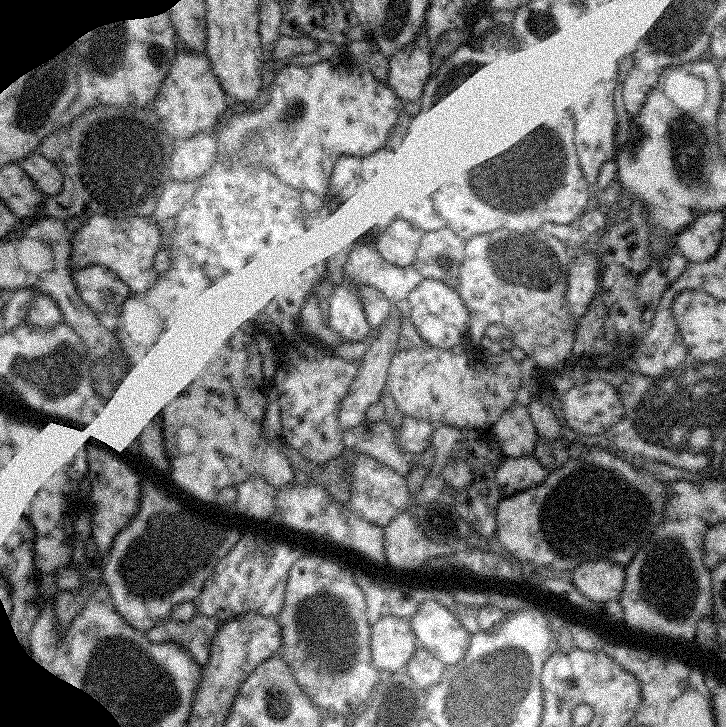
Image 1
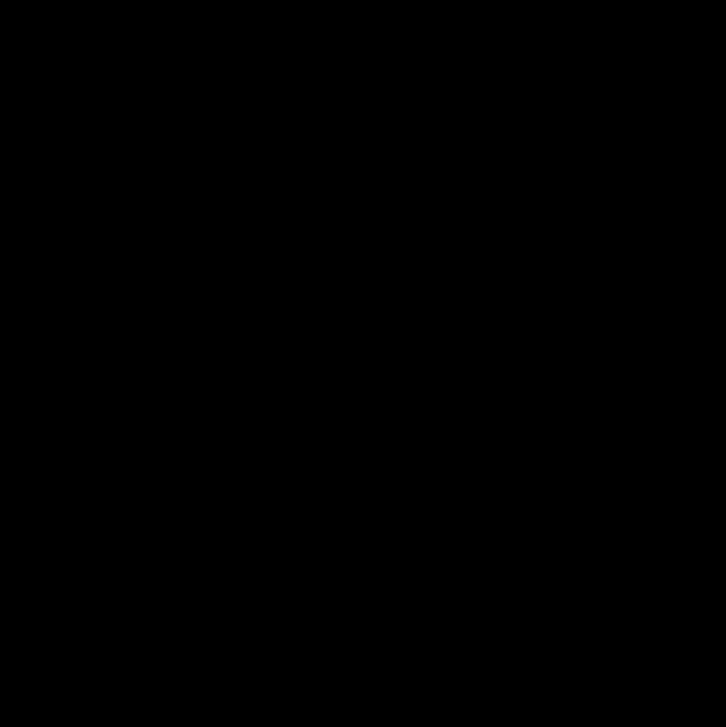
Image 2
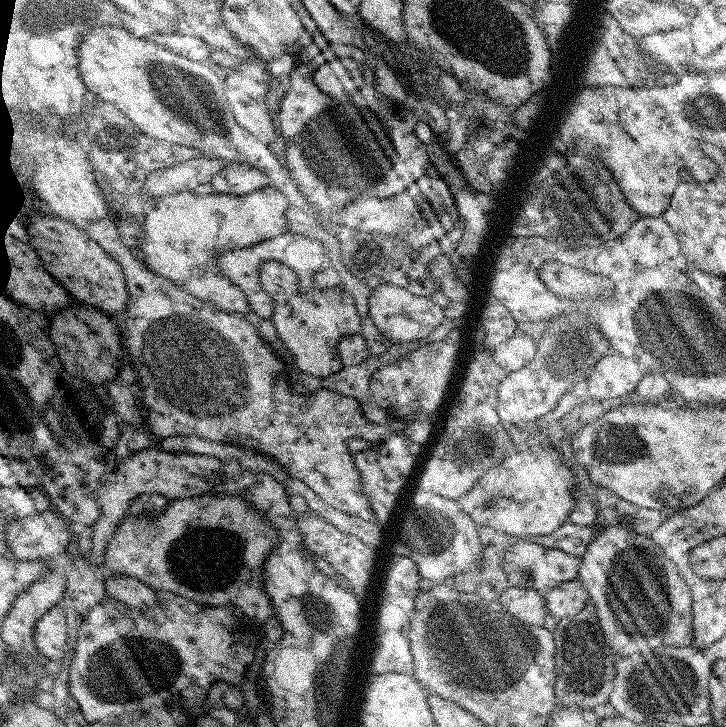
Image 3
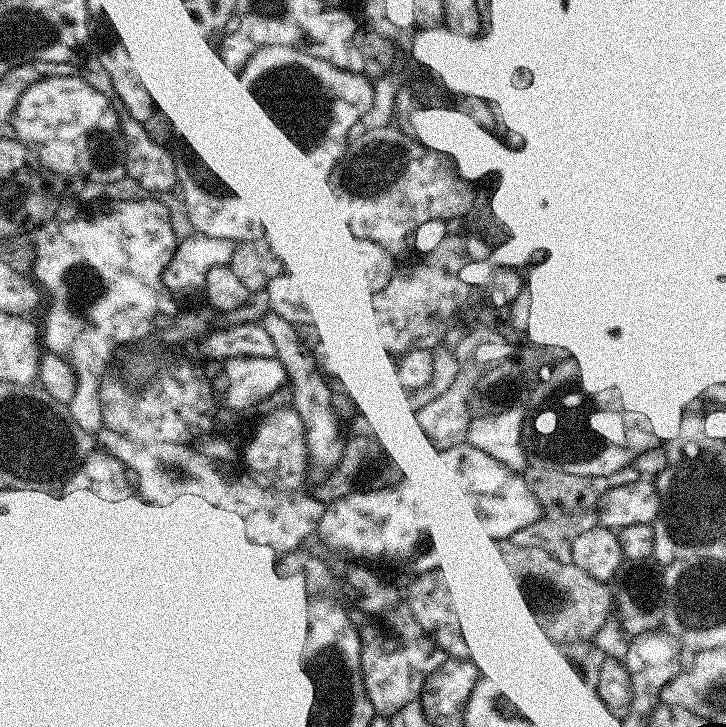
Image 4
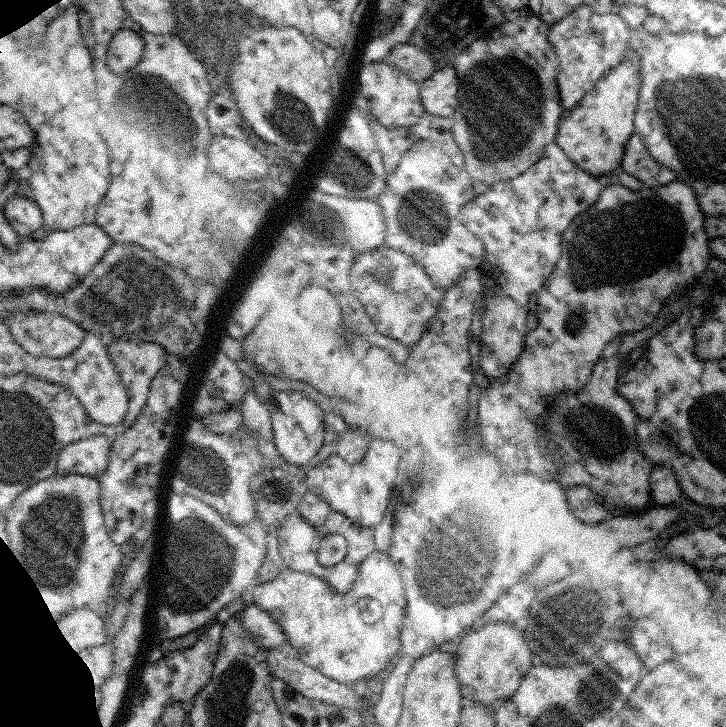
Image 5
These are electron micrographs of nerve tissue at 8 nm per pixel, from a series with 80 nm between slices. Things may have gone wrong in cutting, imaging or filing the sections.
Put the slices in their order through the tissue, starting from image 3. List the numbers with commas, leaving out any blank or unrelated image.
3, 5, 1, 4

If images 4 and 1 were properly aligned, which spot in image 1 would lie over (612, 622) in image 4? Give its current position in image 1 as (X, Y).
(352, 708)

